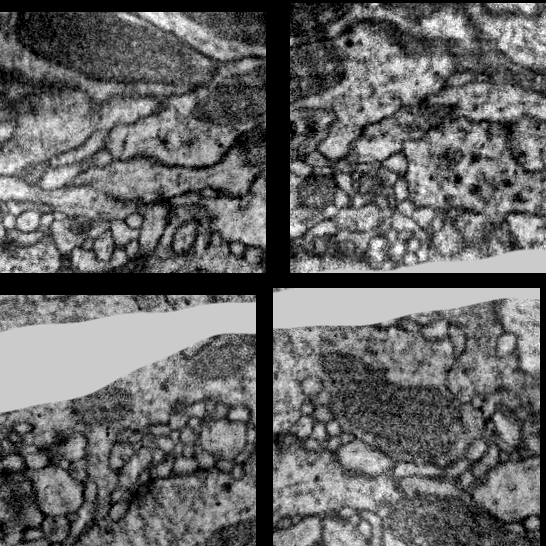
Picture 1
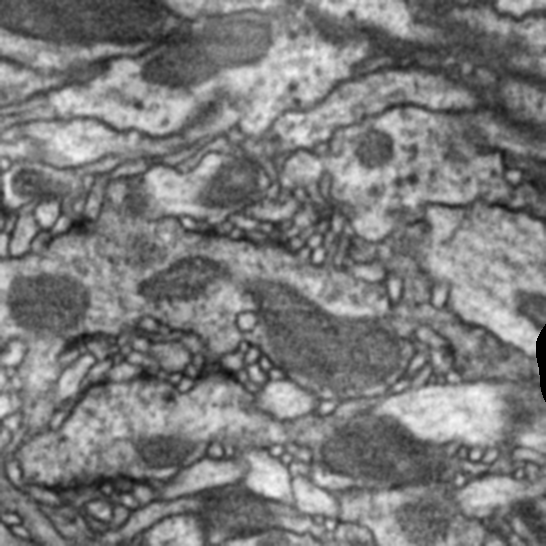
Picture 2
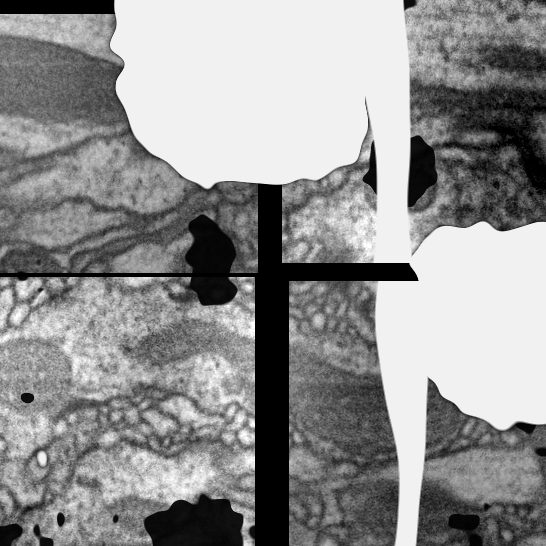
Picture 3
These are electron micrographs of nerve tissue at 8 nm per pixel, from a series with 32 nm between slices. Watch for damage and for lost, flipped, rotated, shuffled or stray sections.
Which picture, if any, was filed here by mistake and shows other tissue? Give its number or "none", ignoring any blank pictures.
none

